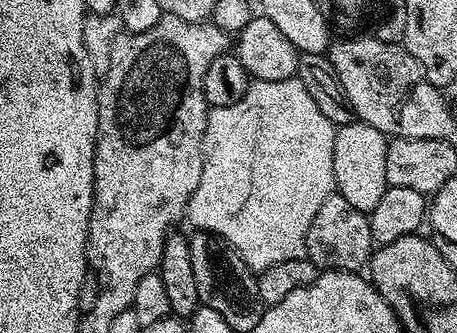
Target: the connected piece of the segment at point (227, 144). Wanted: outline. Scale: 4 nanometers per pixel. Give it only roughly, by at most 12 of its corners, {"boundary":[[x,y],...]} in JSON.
{"boundary":[[296,76],[208,109],[186,221],[307,257],[337,127]]}

